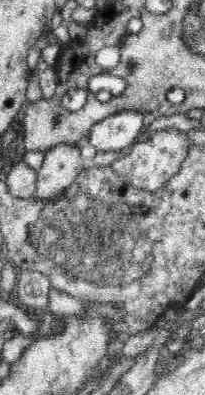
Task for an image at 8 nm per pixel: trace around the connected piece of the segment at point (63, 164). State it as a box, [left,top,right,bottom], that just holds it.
[29,144,81,203]

